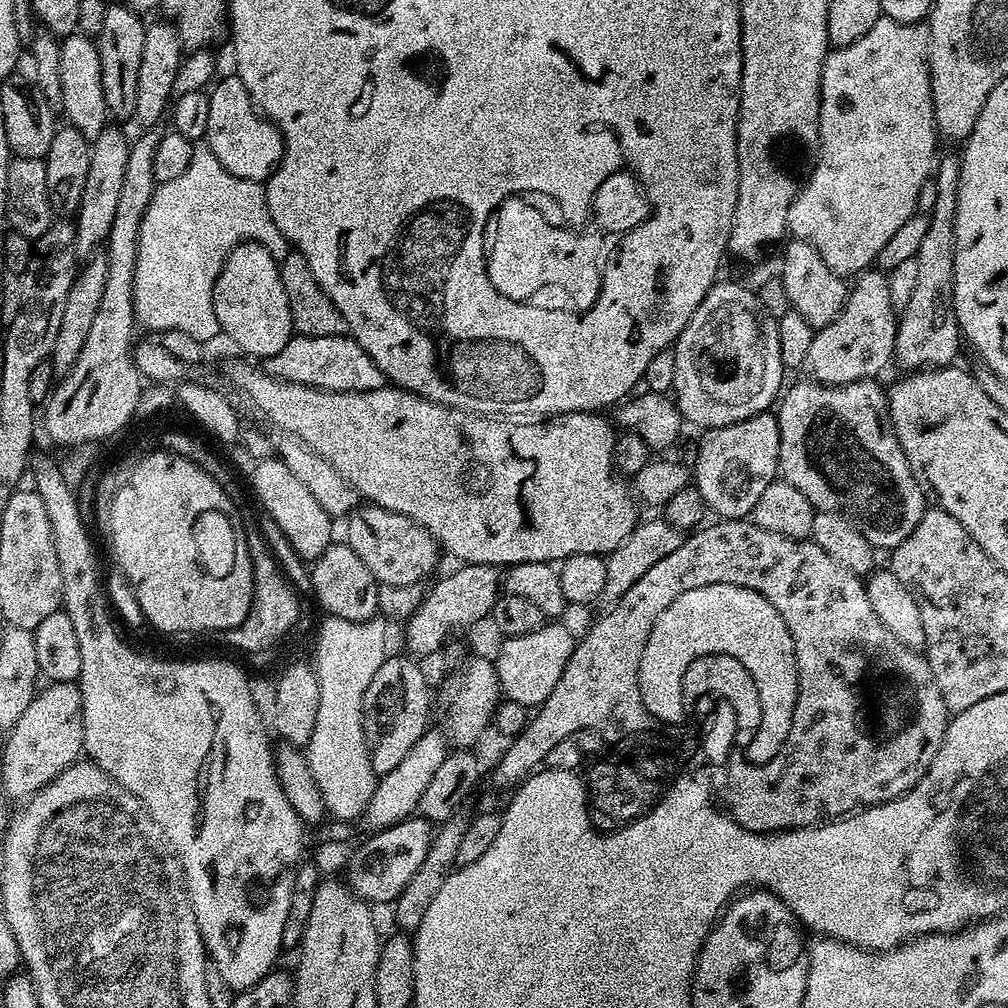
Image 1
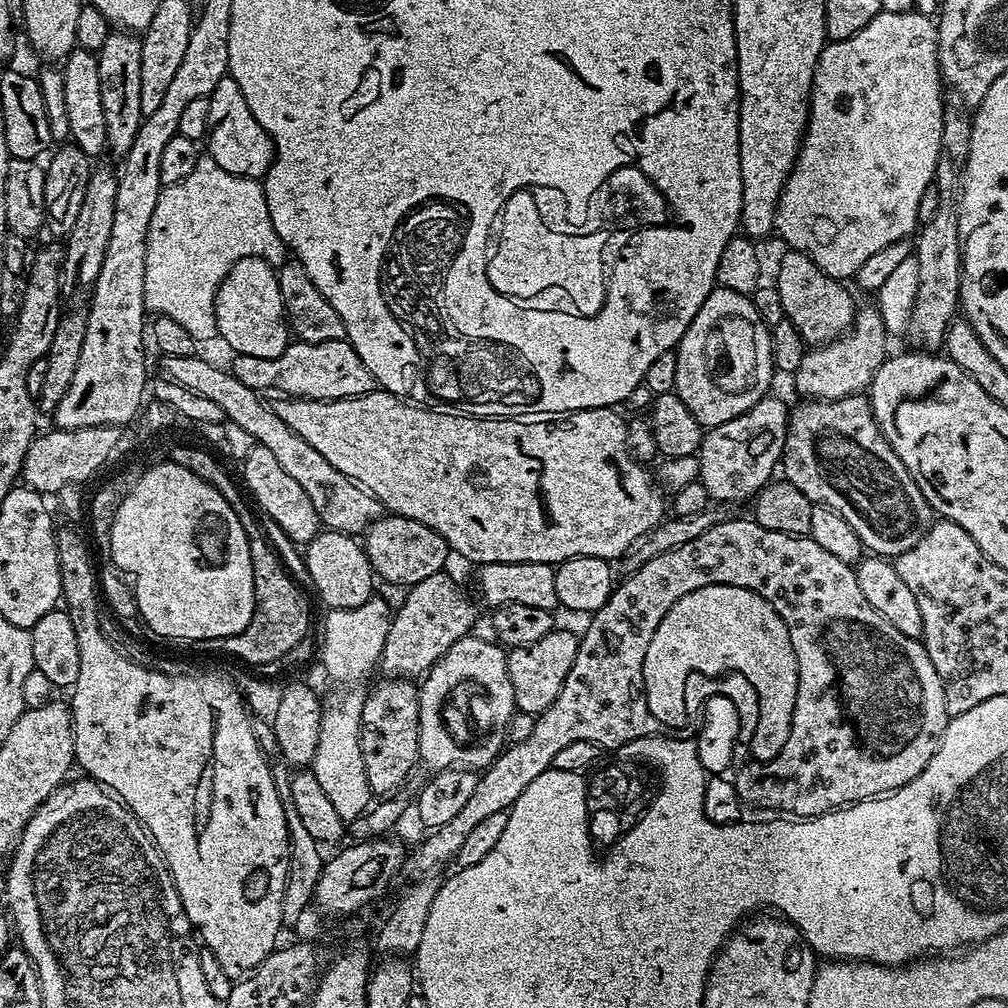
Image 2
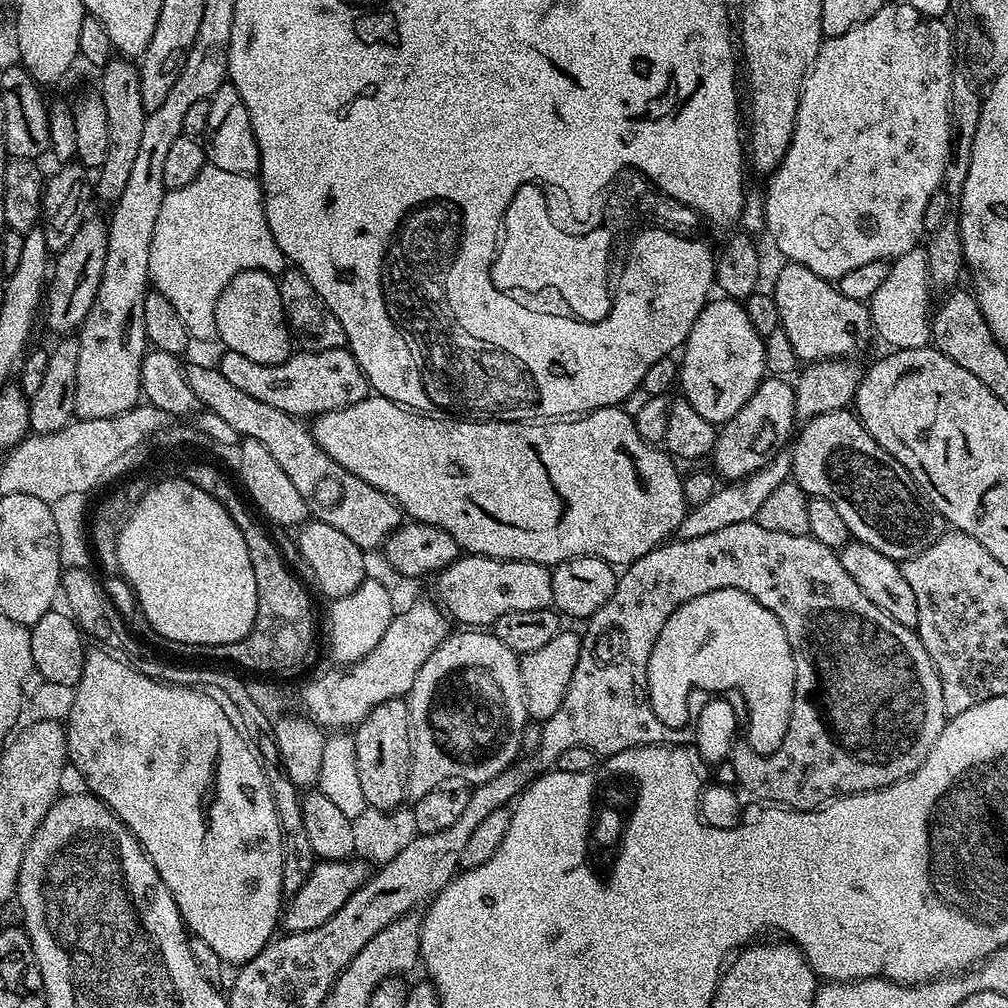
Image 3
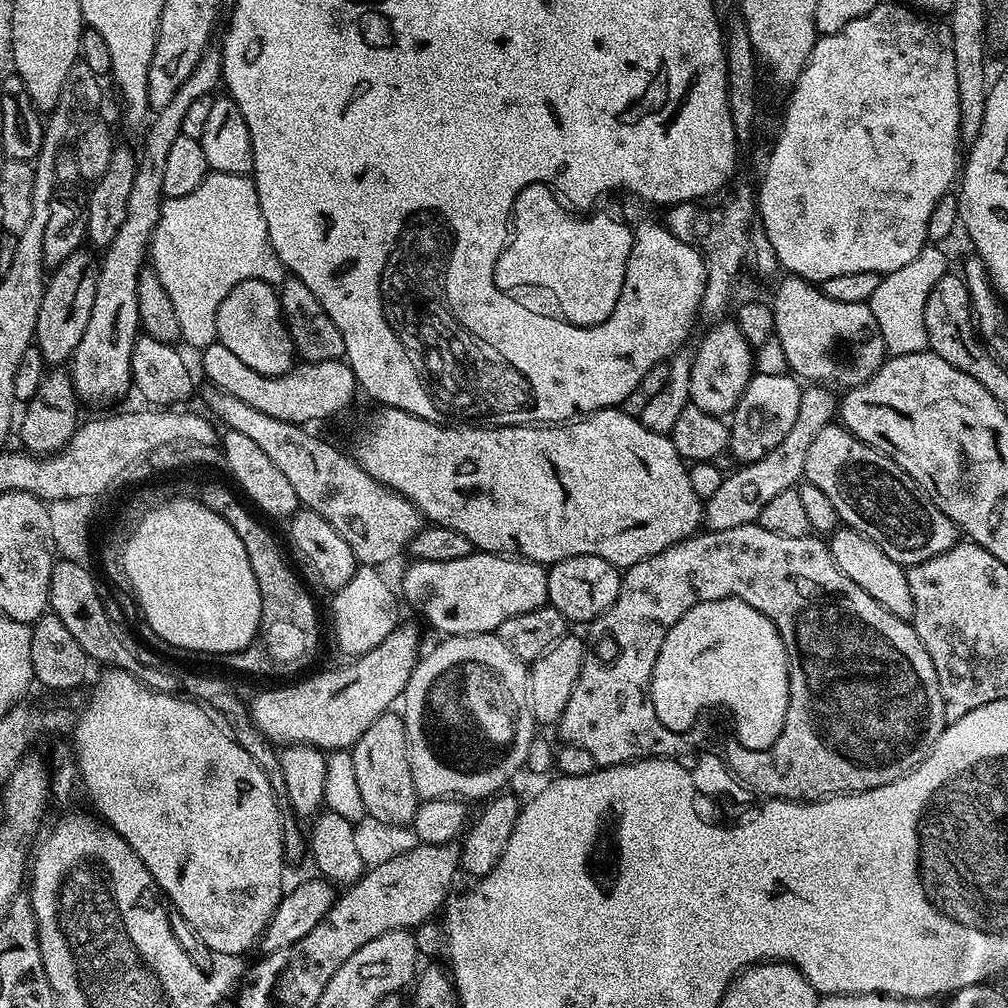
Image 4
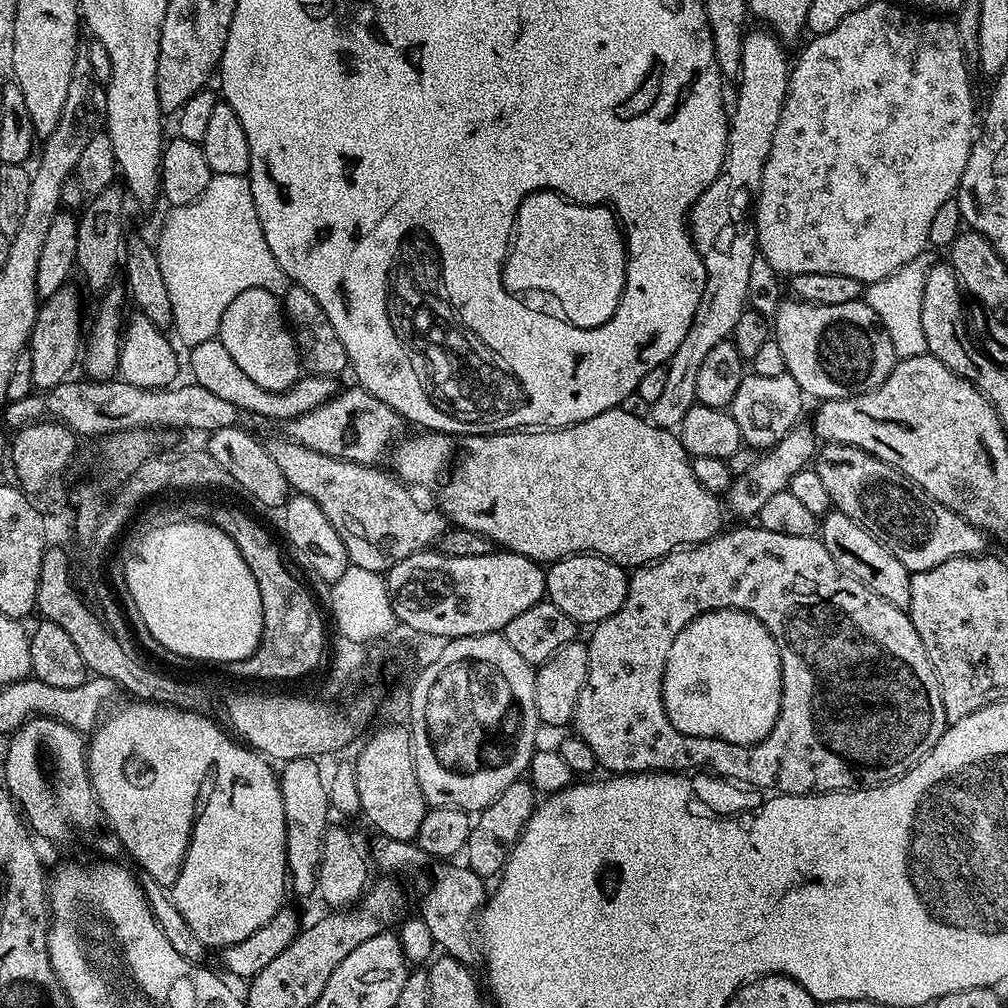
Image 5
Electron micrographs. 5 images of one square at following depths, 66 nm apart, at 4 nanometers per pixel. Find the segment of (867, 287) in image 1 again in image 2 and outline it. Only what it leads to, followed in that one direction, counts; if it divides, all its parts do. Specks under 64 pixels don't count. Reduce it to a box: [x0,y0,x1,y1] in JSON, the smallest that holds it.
[794,307,890,400]

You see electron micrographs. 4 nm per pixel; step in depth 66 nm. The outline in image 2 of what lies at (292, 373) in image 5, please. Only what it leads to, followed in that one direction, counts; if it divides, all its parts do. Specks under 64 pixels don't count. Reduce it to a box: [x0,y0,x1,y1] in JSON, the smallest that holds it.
[216,256,290,358]

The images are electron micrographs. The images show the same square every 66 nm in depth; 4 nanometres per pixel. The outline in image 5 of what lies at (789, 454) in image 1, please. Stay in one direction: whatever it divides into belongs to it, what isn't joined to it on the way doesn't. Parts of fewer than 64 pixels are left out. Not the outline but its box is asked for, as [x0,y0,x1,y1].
[814,442,985,572]

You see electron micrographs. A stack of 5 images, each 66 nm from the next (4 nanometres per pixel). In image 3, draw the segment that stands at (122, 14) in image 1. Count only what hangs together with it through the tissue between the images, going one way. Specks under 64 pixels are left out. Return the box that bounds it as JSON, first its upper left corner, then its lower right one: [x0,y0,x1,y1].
[94,58,145,206]

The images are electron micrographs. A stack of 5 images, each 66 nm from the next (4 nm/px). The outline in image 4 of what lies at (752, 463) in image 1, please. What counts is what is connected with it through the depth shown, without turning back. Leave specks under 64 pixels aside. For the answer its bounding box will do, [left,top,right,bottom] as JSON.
[729,373,802,463]

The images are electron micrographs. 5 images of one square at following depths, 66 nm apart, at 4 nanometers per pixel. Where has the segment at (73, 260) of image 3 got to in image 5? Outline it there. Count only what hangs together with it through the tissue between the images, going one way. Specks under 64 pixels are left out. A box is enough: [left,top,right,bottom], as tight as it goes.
[28,286,82,390]

